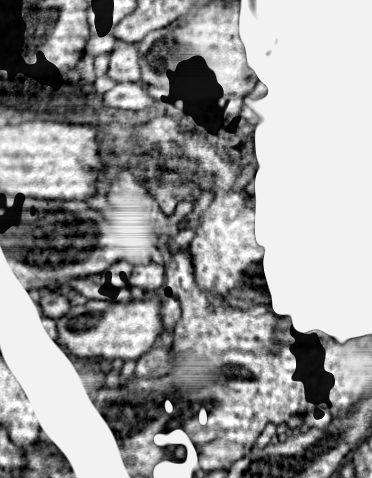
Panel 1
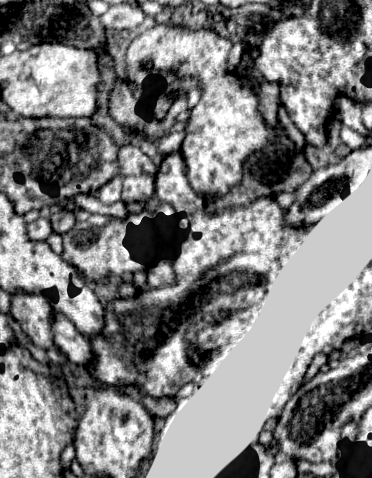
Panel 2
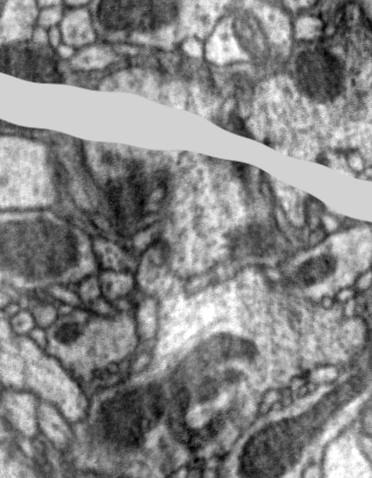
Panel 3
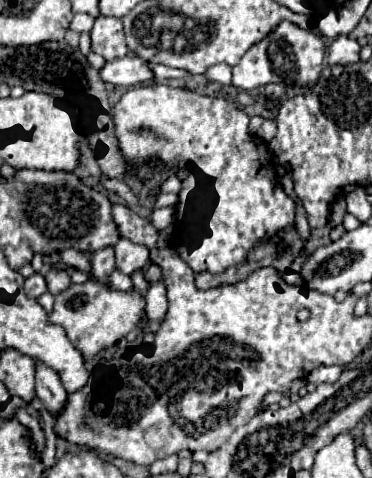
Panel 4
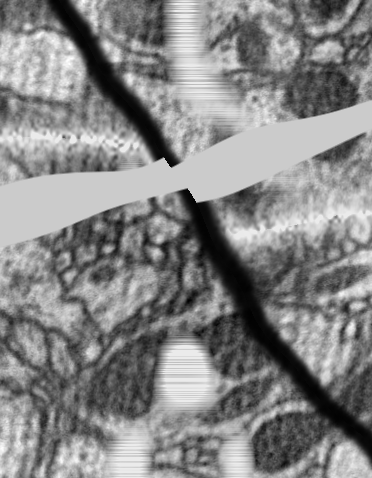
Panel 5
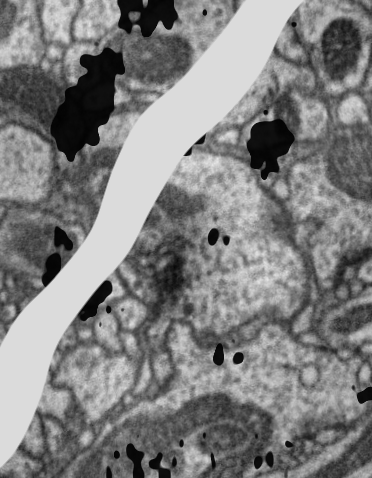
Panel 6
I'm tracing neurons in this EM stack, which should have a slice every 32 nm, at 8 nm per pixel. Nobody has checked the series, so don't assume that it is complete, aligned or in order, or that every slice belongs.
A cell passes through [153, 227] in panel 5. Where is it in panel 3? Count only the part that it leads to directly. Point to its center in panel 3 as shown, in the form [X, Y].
[115, 286]

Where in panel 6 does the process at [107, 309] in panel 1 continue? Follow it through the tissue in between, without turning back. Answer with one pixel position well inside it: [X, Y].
[97, 382]

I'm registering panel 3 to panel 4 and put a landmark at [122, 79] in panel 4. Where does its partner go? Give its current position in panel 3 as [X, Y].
[96, 65]

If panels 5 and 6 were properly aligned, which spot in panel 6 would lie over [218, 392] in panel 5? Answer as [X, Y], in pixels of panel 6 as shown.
[198, 466]

